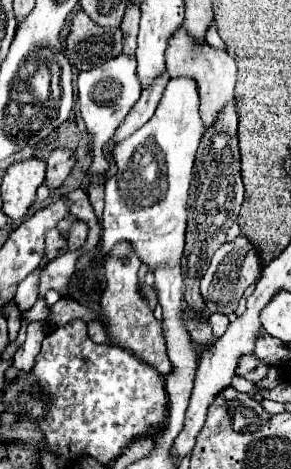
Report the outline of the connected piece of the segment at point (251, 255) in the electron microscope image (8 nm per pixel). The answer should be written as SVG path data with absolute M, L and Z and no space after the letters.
M239 236L233 242L225 242L211 258L211 264L207 272L201 278L201 296L207 304L207 312L221 312L221 314L231 314L237 310L237 304L249 284L255 284L259 280L259 274L263 270L261 256L257 248L249 242L247 236Z

